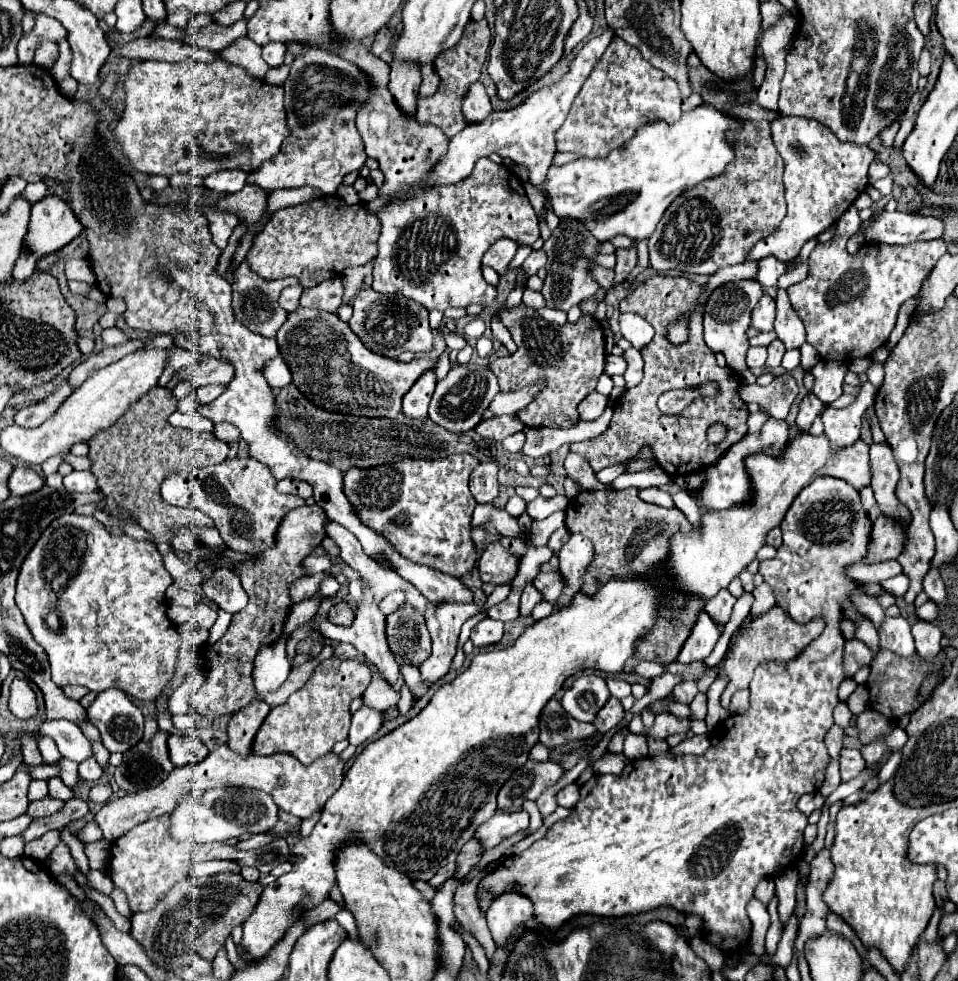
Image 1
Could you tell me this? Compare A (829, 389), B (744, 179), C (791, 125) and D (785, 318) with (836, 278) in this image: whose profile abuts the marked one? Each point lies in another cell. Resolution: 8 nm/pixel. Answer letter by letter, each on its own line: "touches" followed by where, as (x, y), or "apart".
A: touches (832, 360)
B: apart
C: touches (842, 214)
D: touches (797, 315)

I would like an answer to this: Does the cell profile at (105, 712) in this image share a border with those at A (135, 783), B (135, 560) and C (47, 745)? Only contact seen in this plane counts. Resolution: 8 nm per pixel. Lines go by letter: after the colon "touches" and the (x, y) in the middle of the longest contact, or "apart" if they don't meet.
A: touches (133, 746)
B: touches (117, 688)
C: apart

